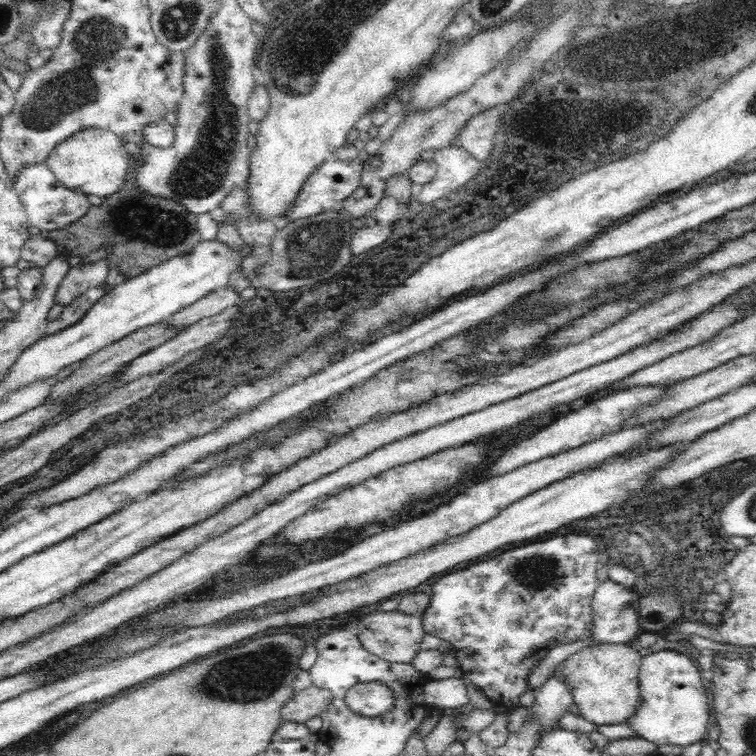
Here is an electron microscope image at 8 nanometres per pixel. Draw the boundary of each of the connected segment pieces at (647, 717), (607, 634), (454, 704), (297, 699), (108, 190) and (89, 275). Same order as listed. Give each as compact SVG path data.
M661 649L643 656L639 669L640 693L642 694L642 704L638 706L638 712L634 718L628 719L628 725L643 740L655 743L657 747L661 745L691 745L708 737L706 730L708 719L710 718L711 700L708 691L709 684L702 681L700 669L694 666L694 662L686 654L674 649Z
M610 578L600 581L590 602L593 616L591 639L606 644L626 644L637 638L642 630L638 622L640 597L640 593L634 587L622 586Z
M460 677L432 680L424 686L424 701L430 709L440 711L459 710L462 706L470 704L467 685Z
M314 684L305 690L298 691L281 709L282 719L296 723L306 723L322 712L332 703L330 691L316 687Z
M89 128L62 140L45 160L50 170L67 188L104 199L116 193L126 181L129 153L117 134L103 128Z
M105 259L68 269L66 276L62 278L62 282L56 290L56 294L54 294L54 304L64 308L88 289L104 285L108 271L109 267Z

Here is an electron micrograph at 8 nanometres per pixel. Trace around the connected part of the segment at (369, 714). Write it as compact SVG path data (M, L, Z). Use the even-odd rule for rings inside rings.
M380 681L357 683L346 694L348 709L363 718L382 718L394 708L394 691Z

